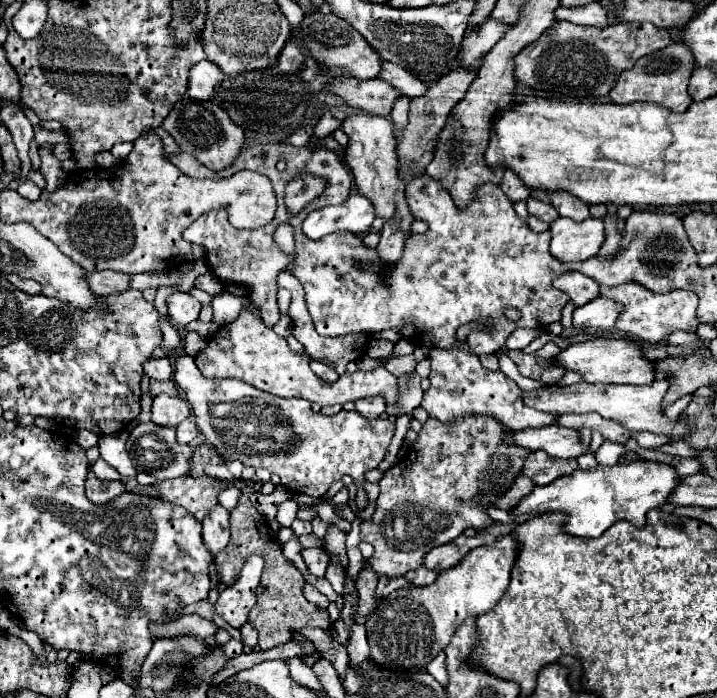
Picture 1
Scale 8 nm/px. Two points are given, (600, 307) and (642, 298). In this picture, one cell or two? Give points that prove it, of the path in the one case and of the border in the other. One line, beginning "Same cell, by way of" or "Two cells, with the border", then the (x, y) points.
Two cells, with the border (600, 297), (608, 298), (609, 300), (614, 300), (622, 304), (623, 311), (617, 316), (617, 321), (615, 322), (614, 329)

